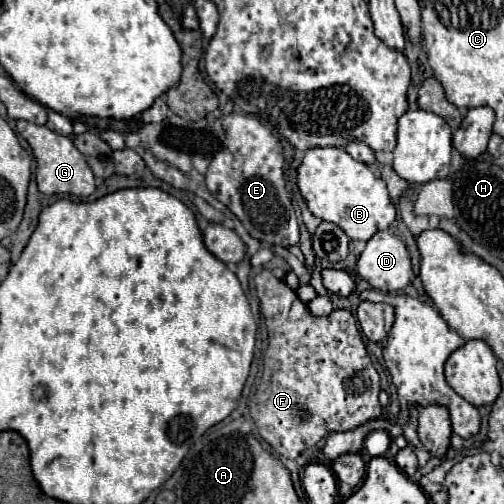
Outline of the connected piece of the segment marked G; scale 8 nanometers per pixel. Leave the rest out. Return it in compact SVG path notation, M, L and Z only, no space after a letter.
M18 120L16 130L32 146L32 152L36 156L36 184L42 194L48 194L48 196L50 194L70 194L76 198L86 198L94 194L96 190L94 174L90 166L86 164L84 156L78 152L78 148L68 136L60 136L56 132L50 132L46 126L38 126L26 120Z

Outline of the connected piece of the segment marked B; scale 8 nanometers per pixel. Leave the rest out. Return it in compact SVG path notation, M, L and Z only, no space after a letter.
M310 148L298 168L298 188L310 212L340 226L350 240L368 242L378 230L388 230L396 218L386 182L370 166L348 156L344 148Z

